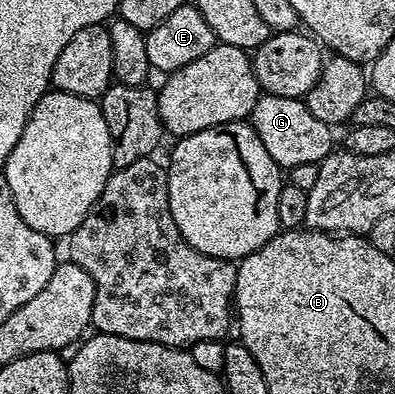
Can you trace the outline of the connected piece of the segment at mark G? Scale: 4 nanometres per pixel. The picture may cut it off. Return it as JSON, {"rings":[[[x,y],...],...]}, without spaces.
{"rings":[[[262,93],[257,99],[251,115],[251,125],[259,140],[263,140],[263,148],[271,155],[278,166],[288,168],[299,164],[320,162],[334,149],[334,131],[323,120],[311,116],[304,101],[299,98],[284,98],[274,94]]]}

